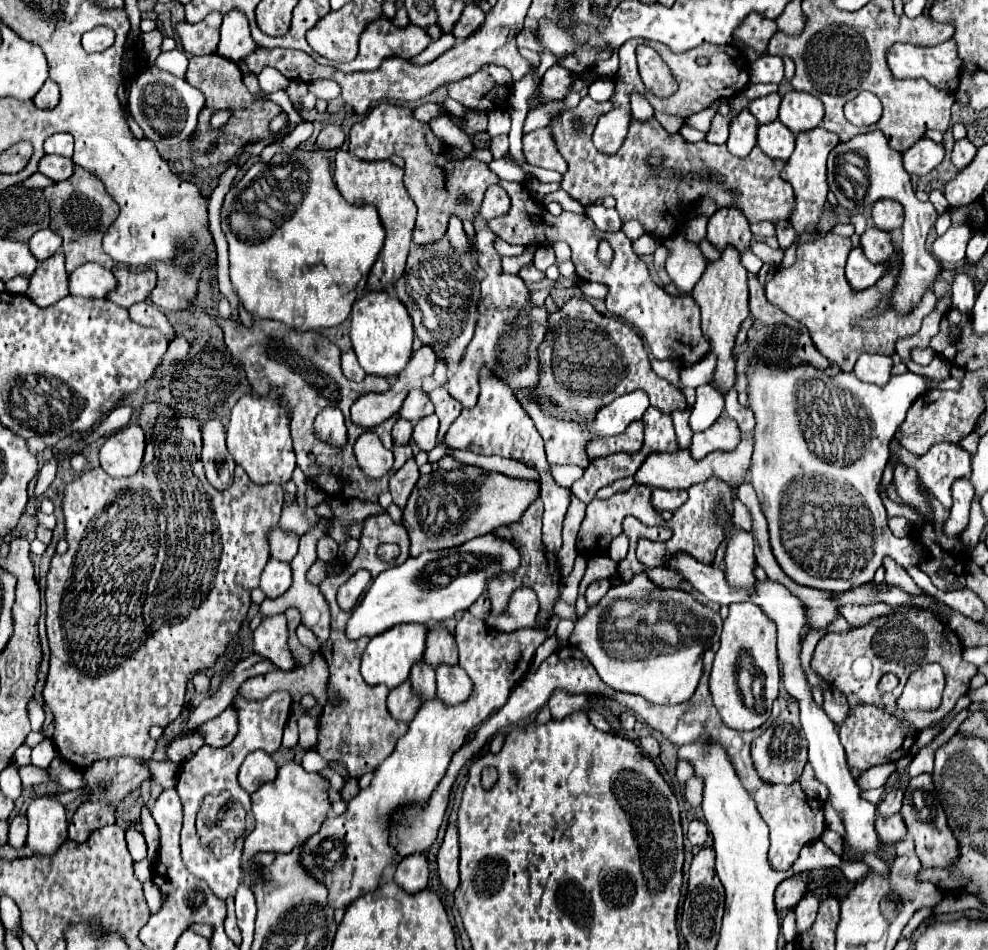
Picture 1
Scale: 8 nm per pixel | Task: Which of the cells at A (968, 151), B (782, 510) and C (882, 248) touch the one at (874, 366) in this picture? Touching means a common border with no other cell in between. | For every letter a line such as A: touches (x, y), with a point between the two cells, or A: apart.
A: apart
B: touches (869, 382)
C: apart

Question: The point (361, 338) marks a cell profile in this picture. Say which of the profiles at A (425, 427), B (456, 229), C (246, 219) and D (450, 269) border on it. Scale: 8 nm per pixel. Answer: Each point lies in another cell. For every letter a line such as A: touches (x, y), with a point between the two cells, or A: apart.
A: apart
B: apart
C: touches (354, 301)
D: touches (407, 312)

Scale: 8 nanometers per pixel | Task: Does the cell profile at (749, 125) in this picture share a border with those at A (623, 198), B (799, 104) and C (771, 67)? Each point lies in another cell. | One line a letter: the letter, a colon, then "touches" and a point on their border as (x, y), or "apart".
A: touches (736, 155)
B: apart
C: apart

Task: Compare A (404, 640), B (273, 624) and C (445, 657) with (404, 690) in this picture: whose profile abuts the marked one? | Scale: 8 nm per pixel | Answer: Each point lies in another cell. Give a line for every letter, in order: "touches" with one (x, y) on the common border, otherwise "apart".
A: touches (400, 683)
B: apart
C: apart

